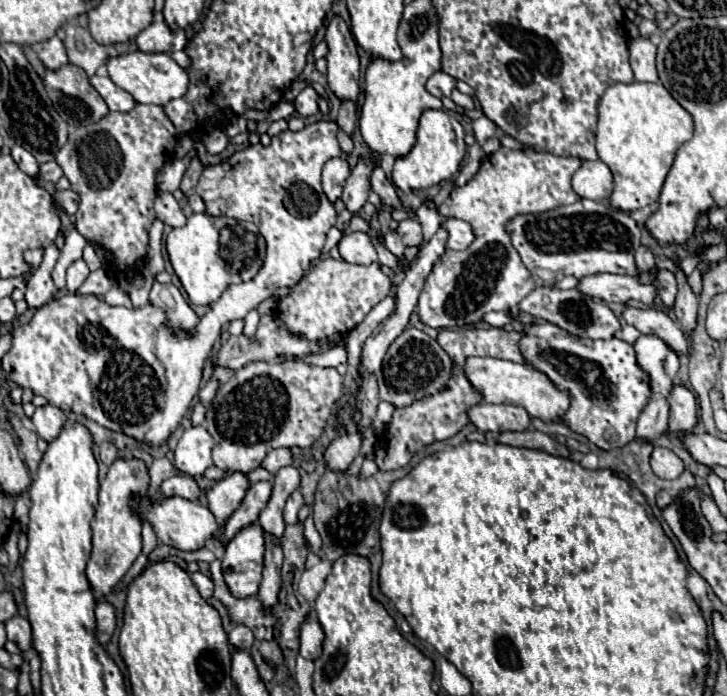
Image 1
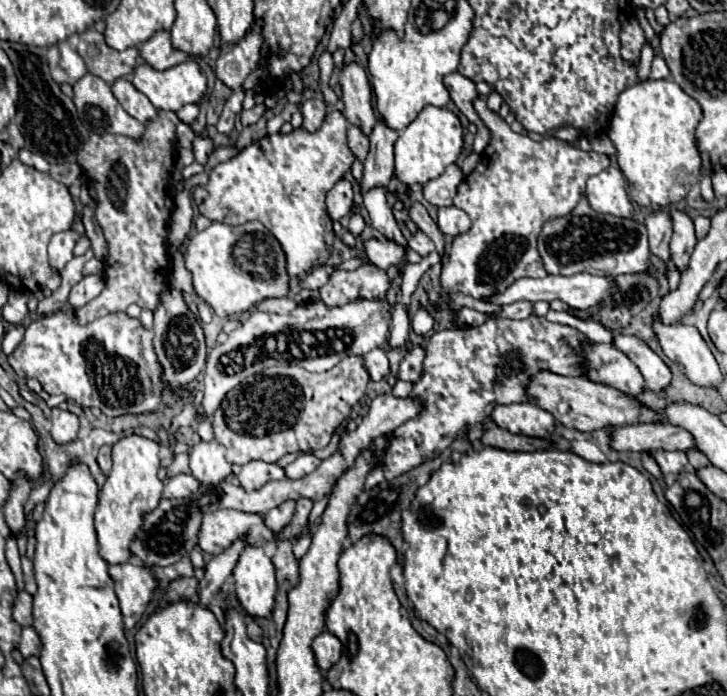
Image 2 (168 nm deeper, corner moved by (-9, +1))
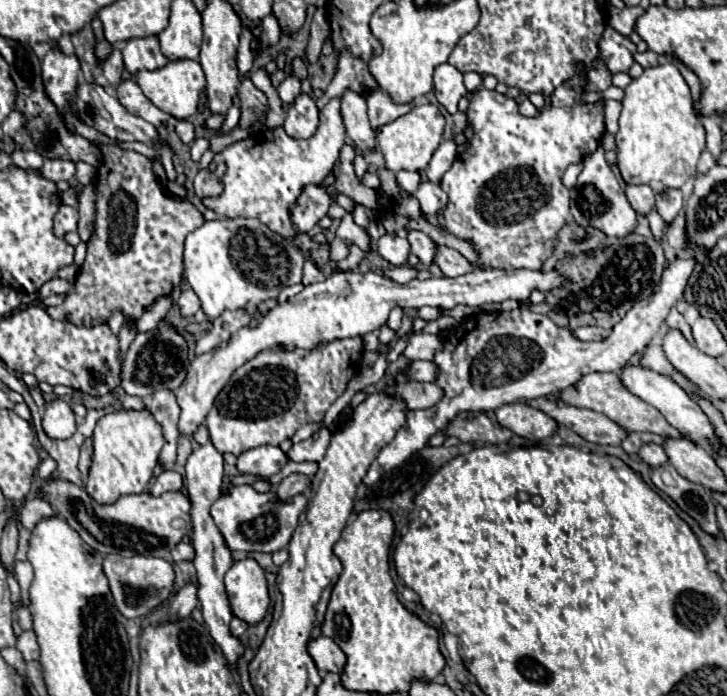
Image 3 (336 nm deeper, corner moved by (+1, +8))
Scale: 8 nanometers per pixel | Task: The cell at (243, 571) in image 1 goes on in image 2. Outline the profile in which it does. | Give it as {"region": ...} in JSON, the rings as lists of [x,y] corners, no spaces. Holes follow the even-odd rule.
{"region":[[[248,545],[234,567],[234,595],[252,617],[266,617],[274,607],[274,565],[264,547]]]}

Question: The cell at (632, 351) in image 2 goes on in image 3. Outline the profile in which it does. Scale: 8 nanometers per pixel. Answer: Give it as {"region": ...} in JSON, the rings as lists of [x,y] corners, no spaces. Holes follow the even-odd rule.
{"region":[[[582,326],[582,328],[576,328],[572,334],[578,340],[588,342],[588,340],[604,340],[604,336],[608,336],[608,330],[600,326]]]}

